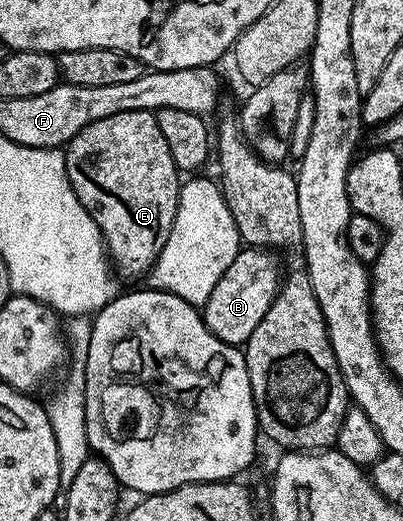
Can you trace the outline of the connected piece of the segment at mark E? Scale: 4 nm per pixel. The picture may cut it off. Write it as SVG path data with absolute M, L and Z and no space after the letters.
M128 111L115 113L115 117L103 117L103 121L84 127L64 148L64 153L71 189L101 230L112 270L122 280L148 276L159 253L163 253L163 245L167 245L177 212L177 198L181 196L179 172L167 149L167 141L163 141L163 133L159 133L156 114Z

